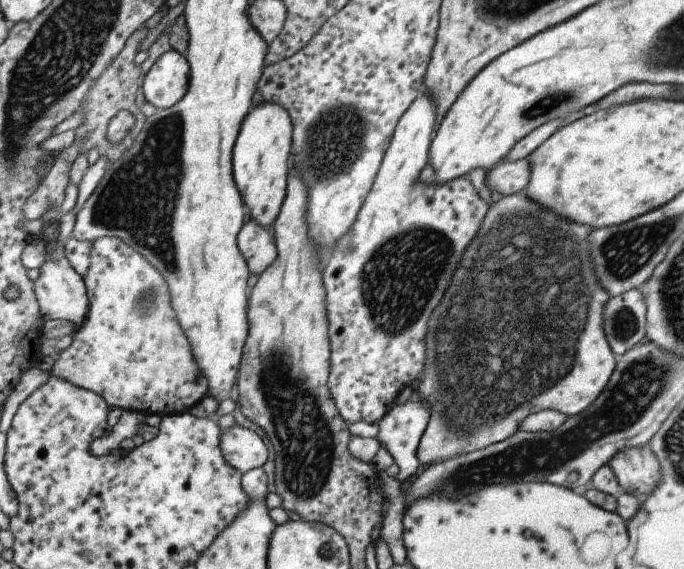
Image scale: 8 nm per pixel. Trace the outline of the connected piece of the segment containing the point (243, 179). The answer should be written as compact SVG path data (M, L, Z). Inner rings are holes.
M267 102L261 105L245 120L233 158L237 186L244 196L244 203L251 210L251 218L262 227L273 229L288 193L295 126L285 107Z

